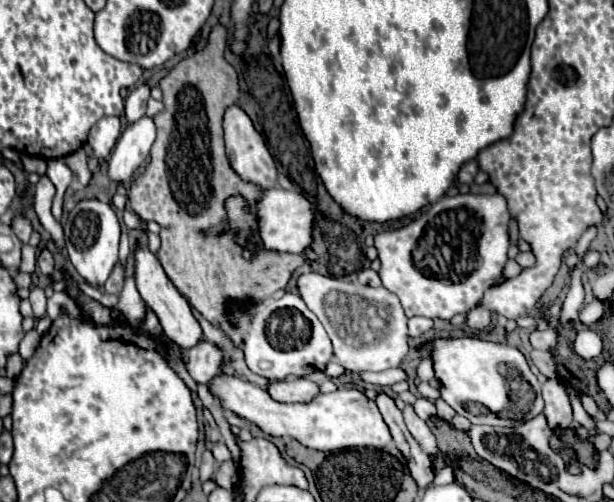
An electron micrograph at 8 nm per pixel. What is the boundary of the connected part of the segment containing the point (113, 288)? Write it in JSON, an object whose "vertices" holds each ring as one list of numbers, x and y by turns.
{"vertices":[[118,263,118,265,114,267,114,271,112,271,112,275,108,277,108,281,106,281,106,285,104,285,104,291,106,291,106,293,120,295,122,283,124,283,124,271,122,271,122,267,120,267,120,263]]}

